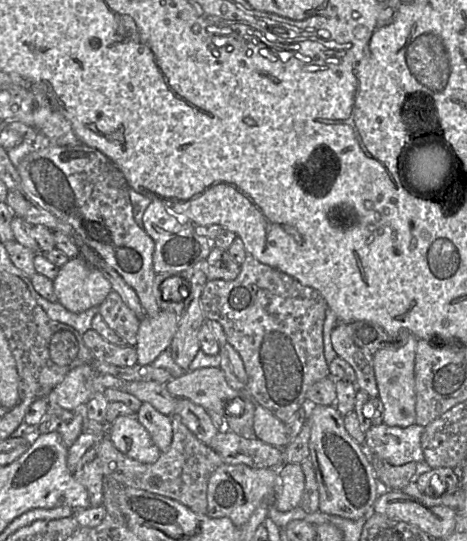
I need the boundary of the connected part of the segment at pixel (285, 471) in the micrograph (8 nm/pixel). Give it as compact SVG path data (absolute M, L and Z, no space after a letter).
M283 464L278 469L277 489L271 505L281 512L299 506L304 483L305 478L300 464Z

